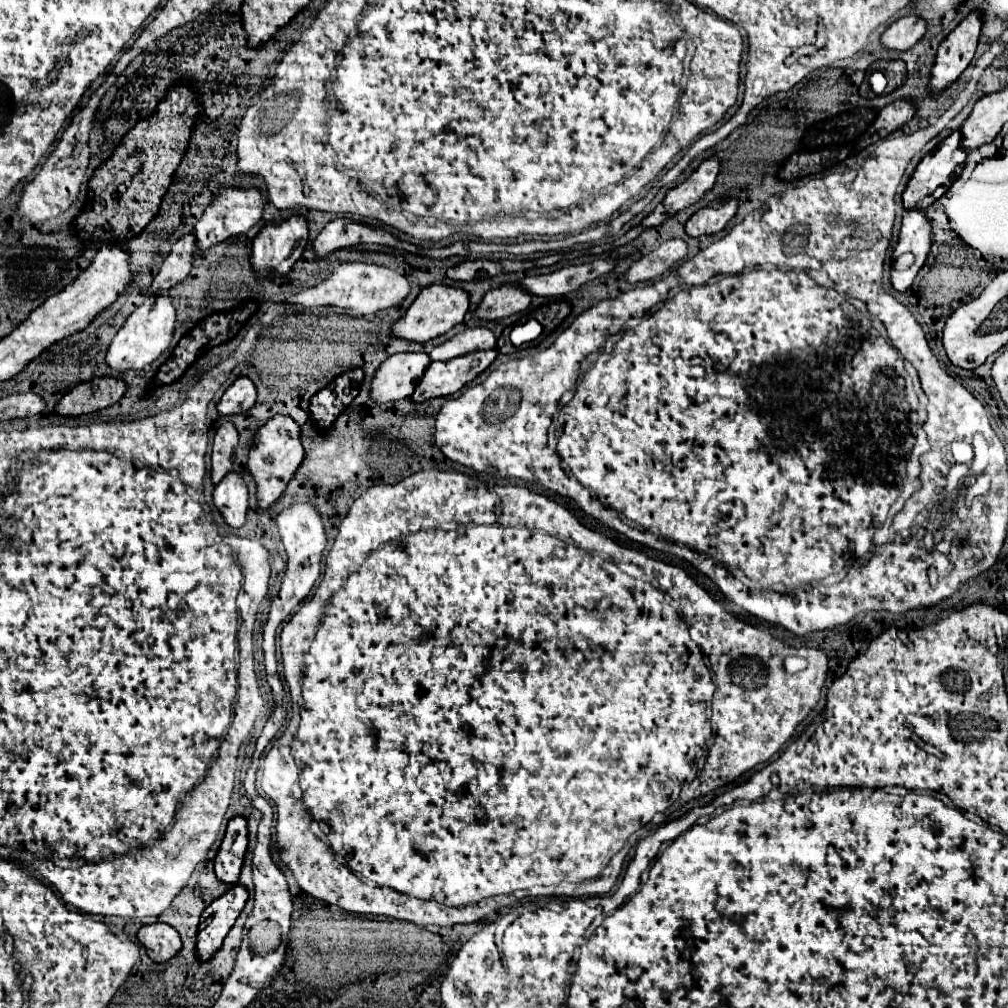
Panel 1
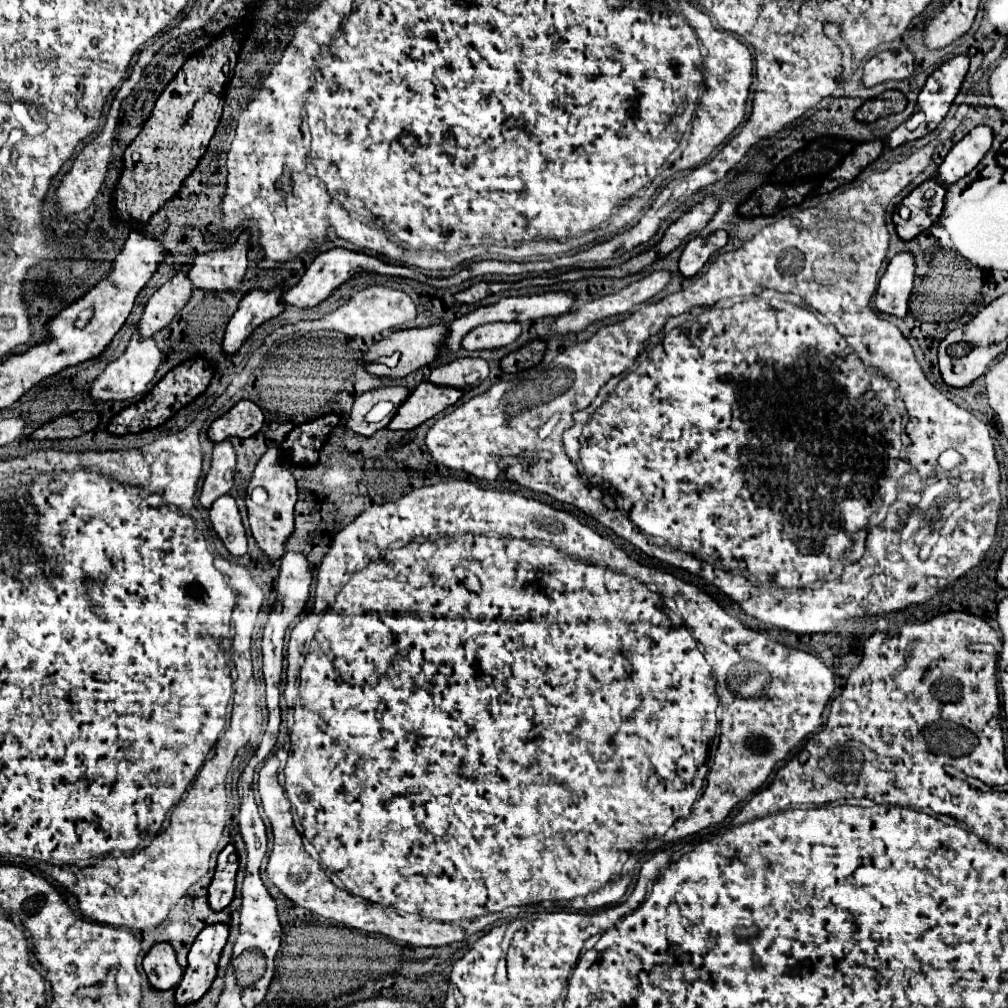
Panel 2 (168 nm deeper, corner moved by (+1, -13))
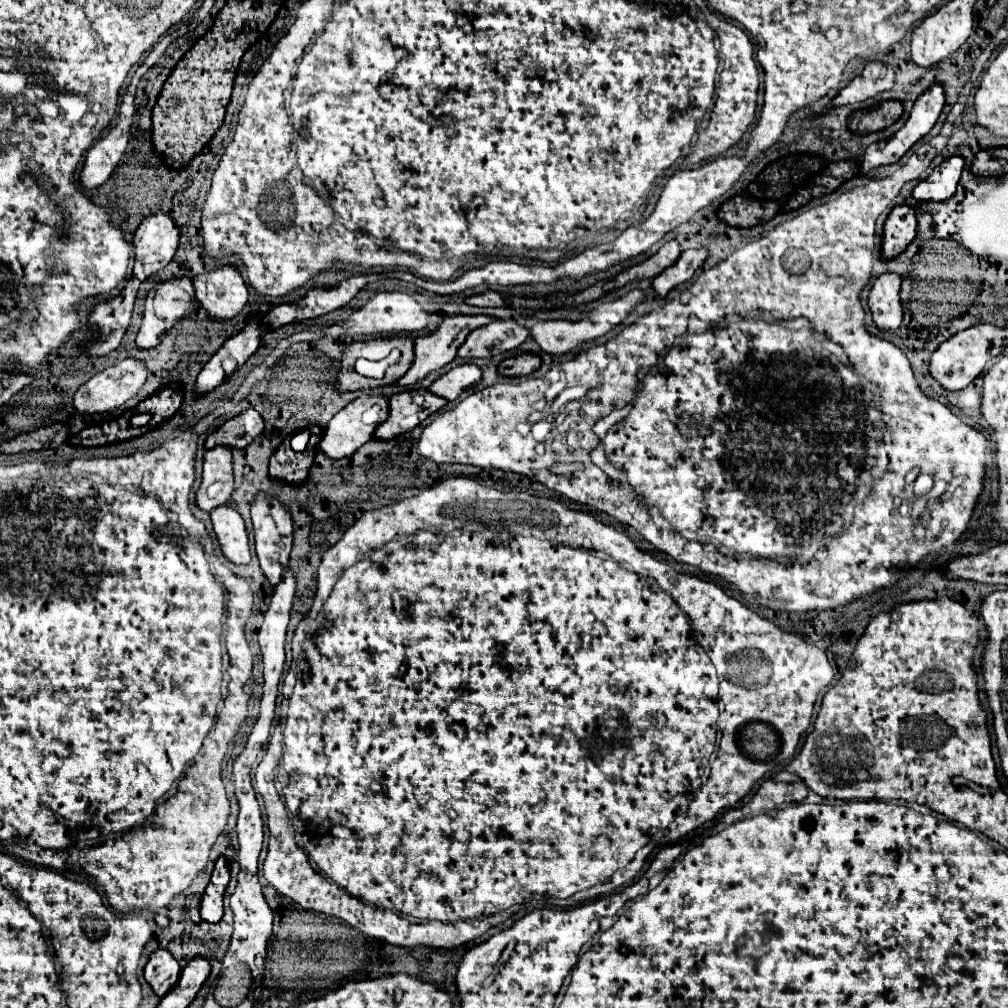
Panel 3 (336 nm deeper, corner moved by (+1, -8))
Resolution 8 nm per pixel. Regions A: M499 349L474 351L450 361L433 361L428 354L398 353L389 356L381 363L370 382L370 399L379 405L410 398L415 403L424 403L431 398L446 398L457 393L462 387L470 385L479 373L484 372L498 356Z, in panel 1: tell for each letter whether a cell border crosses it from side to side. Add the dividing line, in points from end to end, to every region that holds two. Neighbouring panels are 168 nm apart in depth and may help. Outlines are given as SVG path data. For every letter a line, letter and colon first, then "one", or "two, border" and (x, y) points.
A: two, border (430, 361), (420, 379), (410, 397)

